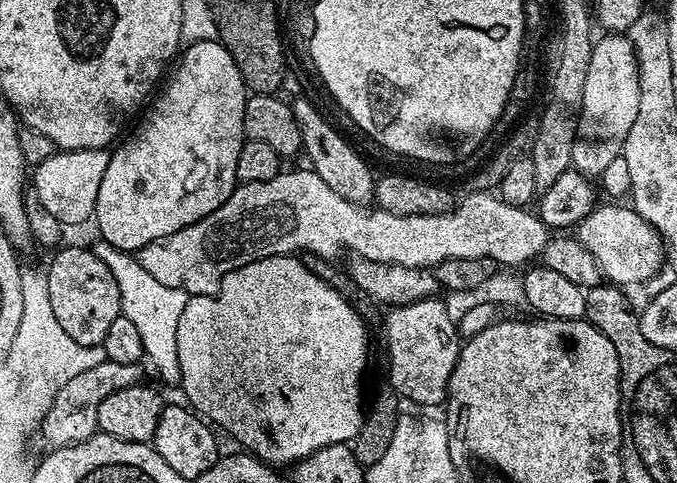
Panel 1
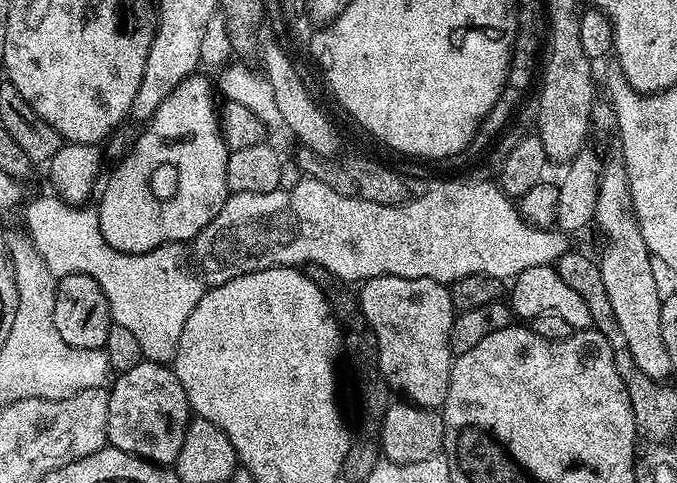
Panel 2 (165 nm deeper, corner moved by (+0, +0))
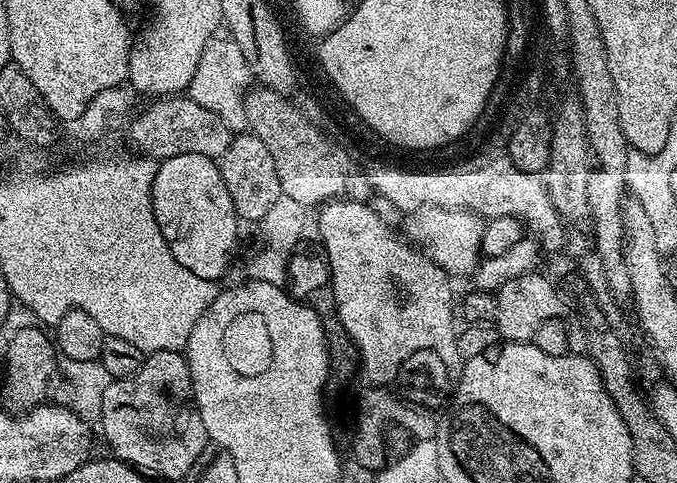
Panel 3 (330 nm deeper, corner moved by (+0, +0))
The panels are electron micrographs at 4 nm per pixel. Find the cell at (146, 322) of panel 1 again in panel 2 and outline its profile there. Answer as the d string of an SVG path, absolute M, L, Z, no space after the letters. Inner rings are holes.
M51 195L34 201L24 216L25 222L28 223L28 237L42 256L42 262L57 278L72 274L86 274L94 278L94 282L102 286L106 302L110 302L112 323L126 326L126 330L134 334L138 346L142 346L144 359L153 360L156 364L171 365L176 359L178 338L182 338L182 326L186 326L186 318L194 314L194 306L198 306L206 291L203 279L193 269L193 273L188 269L188 264L184 261L184 252L180 249L183 247L179 243L169 242L149 252L119 252L110 247L106 238L102 238L100 218L95 207L68 204L60 199L59 195Z

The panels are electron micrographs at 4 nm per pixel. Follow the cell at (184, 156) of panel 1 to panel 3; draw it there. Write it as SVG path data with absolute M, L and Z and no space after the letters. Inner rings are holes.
M178 154L178 158L159 161L156 177L152 183L152 213L174 254L174 258L190 274L198 274L203 280L219 281L220 275L228 268L228 259L236 248L240 236L241 221L230 202L226 182L222 182L220 165L213 157L202 154Z

